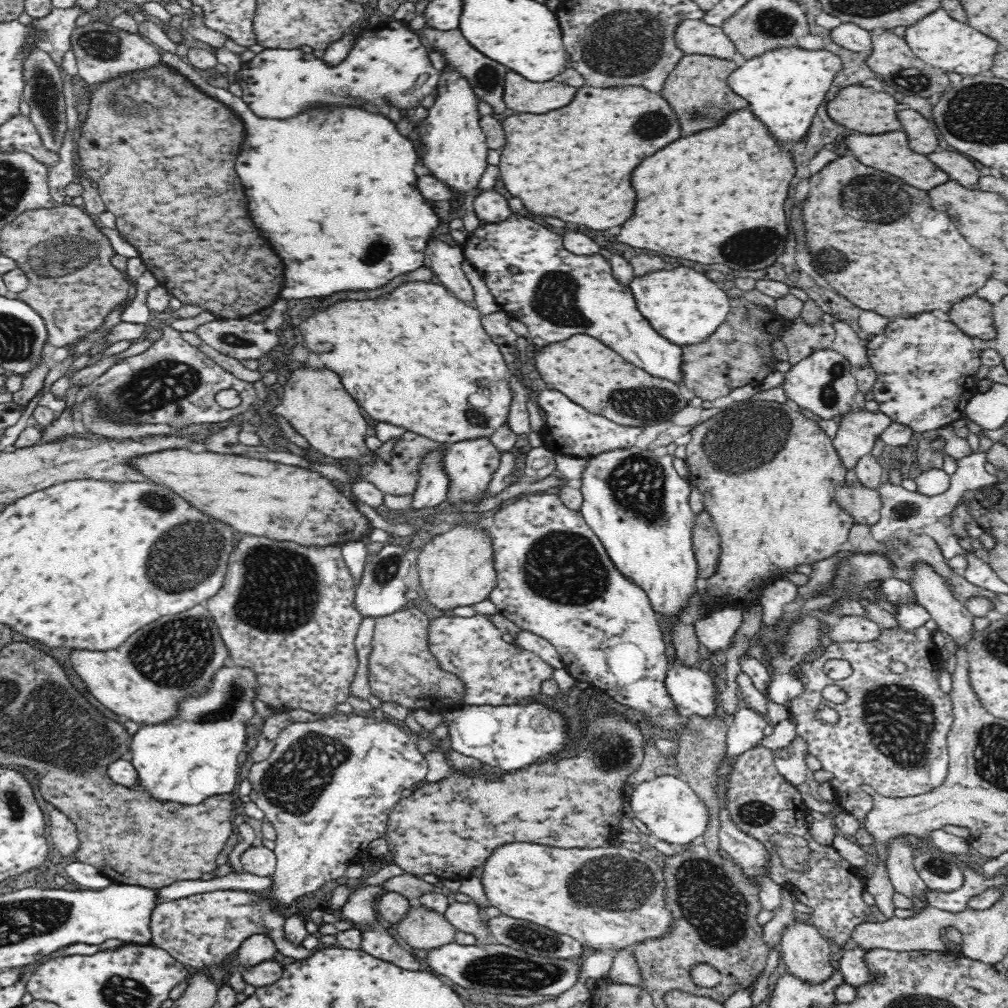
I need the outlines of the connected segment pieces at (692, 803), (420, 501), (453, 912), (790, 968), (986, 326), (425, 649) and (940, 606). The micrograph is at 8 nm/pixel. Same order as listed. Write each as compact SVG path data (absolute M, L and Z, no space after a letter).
M661 775L634 785L628 802L636 818L660 841L678 845L690 844L692 840L706 833L709 820L707 808L681 776Z
M439 450L430 454L421 467L420 482L410 504L412 510L430 509L445 502L447 478L444 475L444 459Z
M452 901L444 915L457 931L472 934L476 939L486 940L490 936L490 932L480 909L474 903L462 904Z
M795 919L784 933L780 947L780 960L784 963L780 972L810 986L822 984L834 976L836 967L832 965L830 946L813 926Z
M966 296L950 310L950 318L968 334L982 340L996 338L992 318L992 305L980 296Z
M417 609L399 610L374 619L366 674L370 696L384 704L394 702L407 709L423 708L432 713L464 704L466 683L440 667L429 645L430 626L428 615Z
M914 561L911 564L911 571L912 576L908 576L906 581L913 590L917 602L932 615L940 630L948 632L958 645L966 646L972 640L971 628L974 617L956 600L946 579L930 563Z

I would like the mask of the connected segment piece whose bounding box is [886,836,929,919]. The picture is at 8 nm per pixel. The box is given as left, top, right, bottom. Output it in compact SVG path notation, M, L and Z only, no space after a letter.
M904 836L896 837L888 847L890 848L886 871L888 879L892 882L895 892L900 892L912 901L911 908L896 907L894 914L901 919L914 918L929 906L928 897L926 897L928 888L913 866L917 851L914 841Z

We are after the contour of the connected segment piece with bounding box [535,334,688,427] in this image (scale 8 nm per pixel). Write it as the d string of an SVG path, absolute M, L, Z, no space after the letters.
M574 334L564 342L544 346L536 353L535 362L536 370L542 376L541 382L550 384L553 390L560 390L588 412L604 414L619 425L654 426L670 420L680 408L687 406L688 401L684 400L680 386L634 368L588 334Z

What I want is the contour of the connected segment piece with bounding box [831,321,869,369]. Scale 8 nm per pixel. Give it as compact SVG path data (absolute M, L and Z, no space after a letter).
M835 321L835 340L831 349L845 357L853 368L862 369L869 366L869 357L865 343L858 338L854 330L844 322Z

